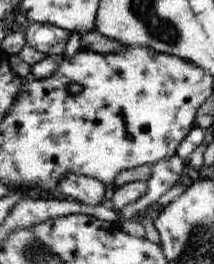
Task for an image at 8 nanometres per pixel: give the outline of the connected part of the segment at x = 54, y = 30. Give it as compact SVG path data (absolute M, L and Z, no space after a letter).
M30 22L24 32L26 44L46 55L63 54L71 33L67 28Z

